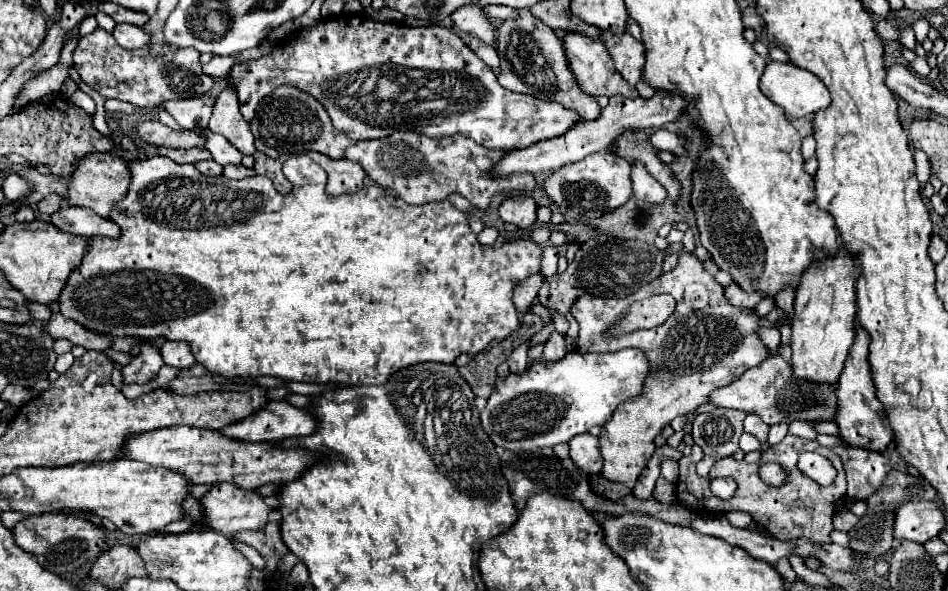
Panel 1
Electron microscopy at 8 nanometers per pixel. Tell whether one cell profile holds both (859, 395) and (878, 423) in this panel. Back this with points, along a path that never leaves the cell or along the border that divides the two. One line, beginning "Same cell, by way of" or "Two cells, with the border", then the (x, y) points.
Same cell, by way of (869, 415)

